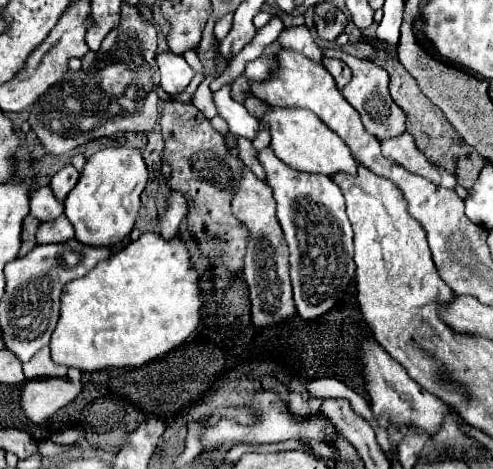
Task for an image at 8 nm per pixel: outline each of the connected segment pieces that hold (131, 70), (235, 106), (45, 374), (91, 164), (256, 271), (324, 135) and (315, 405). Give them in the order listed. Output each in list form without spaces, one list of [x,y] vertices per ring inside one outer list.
[[[123,1],[121,5],[121,23],[115,27],[101,43],[97,53],[89,51],[81,59],[81,69],[75,73],[67,73],[55,87],[45,91],[31,107],[29,125],[45,145],[47,153],[63,155],[69,153],[93,139],[113,137],[115,133],[129,133],[129,131],[153,131],[157,117],[159,117],[159,69],[155,63],[157,55],[157,31],[149,19],[145,19],[139,7],[129,5]]]
[[[224,86],[213,93],[213,103],[217,107],[217,113],[229,123],[229,131],[233,135],[253,139],[259,129],[259,121],[249,115],[249,111],[245,109],[243,103],[233,101],[229,91],[231,91],[231,86]]]
[[[43,347],[33,355],[31,361],[23,363],[23,371],[27,379],[49,379],[49,377],[67,377],[67,367],[53,363],[49,355],[49,347]]]
[[[109,147],[91,155],[77,185],[65,199],[65,215],[75,229],[75,239],[85,245],[115,245],[123,241],[139,215],[139,197],[149,181],[147,165],[139,149]]]
[[[241,167],[241,179],[233,197],[233,215],[247,227],[247,253],[245,253],[245,281],[249,285],[251,317],[257,327],[269,327],[285,321],[295,313],[291,281],[289,281],[289,249],[283,231],[275,217],[275,199],[271,187],[257,179],[247,167]]]
[[[273,107],[273,111],[267,113],[261,121],[271,125],[271,147],[285,165],[303,173],[321,173],[327,177],[337,173],[357,175],[357,161],[353,159],[349,147],[311,111]]]
[[[307,393],[303,395],[287,395],[289,399],[289,405],[293,411],[299,411],[299,413],[305,413],[305,415],[315,415],[317,411],[321,411],[321,399],[313,399],[309,397]]]

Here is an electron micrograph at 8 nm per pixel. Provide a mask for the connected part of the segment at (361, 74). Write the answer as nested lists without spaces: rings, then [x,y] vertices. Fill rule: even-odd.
[[[331,47],[331,49],[323,49],[325,57],[337,57],[337,59],[343,59],[351,71],[353,71],[353,79],[341,89],[343,97],[347,99],[347,103],[357,109],[357,113],[361,115],[361,121],[365,125],[365,129],[375,135],[379,141],[387,139],[387,137],[395,137],[395,135],[401,135],[405,131],[405,111],[393,103],[391,99],[391,93],[389,93],[389,75],[383,67],[375,65],[373,61],[361,61],[345,51],[341,51],[339,47]]]

